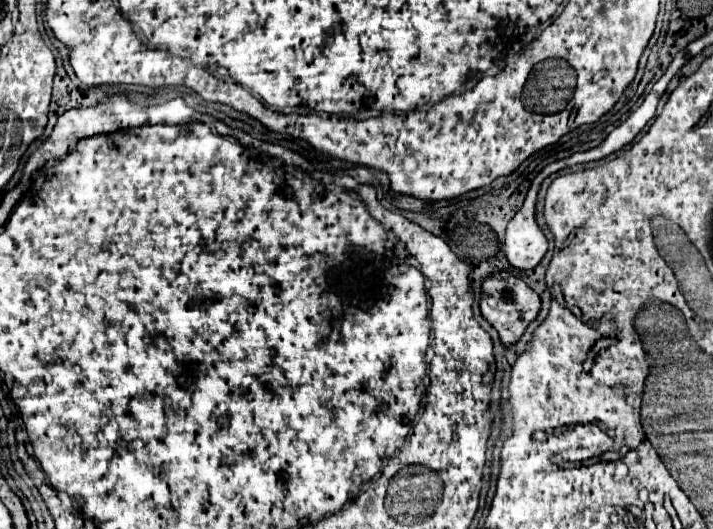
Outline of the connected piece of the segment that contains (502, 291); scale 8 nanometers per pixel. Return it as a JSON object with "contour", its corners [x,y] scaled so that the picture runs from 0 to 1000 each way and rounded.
{"contour":[[[689,514],[677,526],[675,537],[675,594],[677,601],[700,628],[703,643],[708,654],[725,647],[734,631],[734,624],[739,620],[739,612],[745,605],[750,605],[756,582],[759,582],[759,567],[756,560],[725,522],[714,518],[714,514]]]}

